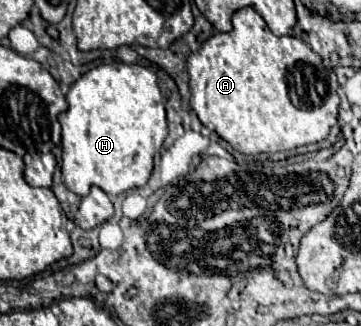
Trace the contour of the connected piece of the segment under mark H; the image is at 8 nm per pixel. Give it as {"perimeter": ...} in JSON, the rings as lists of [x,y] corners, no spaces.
{"perimeter":[[[106,63],[84,73],[66,95],[68,111],[58,119],[62,125],[62,181],[78,195],[88,195],[90,187],[96,185],[108,195],[120,195],[124,191],[144,187],[152,175],[154,153],[162,147],[168,125],[164,97],[158,89],[158,77],[154,71],[142,65]]]}

